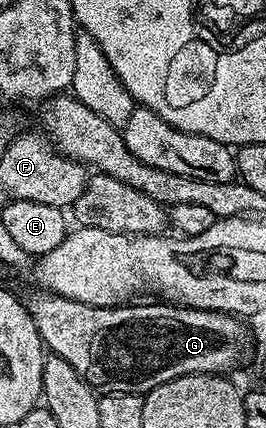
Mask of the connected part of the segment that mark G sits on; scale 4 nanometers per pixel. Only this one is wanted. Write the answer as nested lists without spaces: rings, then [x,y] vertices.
[[[36,292],[37,294],[24,295],[23,301],[25,307],[29,310],[31,320],[35,320],[35,328],[39,332],[42,343],[51,354],[63,356],[63,360],[67,360],[67,364],[71,364],[71,368],[75,368],[75,372],[79,372],[81,379],[88,386],[93,387],[98,392],[135,392],[136,394],[148,394],[150,390],[154,390],[159,384],[163,384],[167,380],[175,380],[179,376],[187,376],[188,374],[221,374],[229,372],[233,365],[240,360],[245,354],[245,349],[249,346],[249,330],[244,326],[240,317],[232,314],[221,314],[217,310],[195,310],[191,306],[183,306],[180,304],[161,304],[165,306],[133,306],[137,304],[122,304],[120,306],[92,306],[91,304],[83,304],[79,300],[71,300],[64,298],[58,294],[50,294],[48,292]]]

